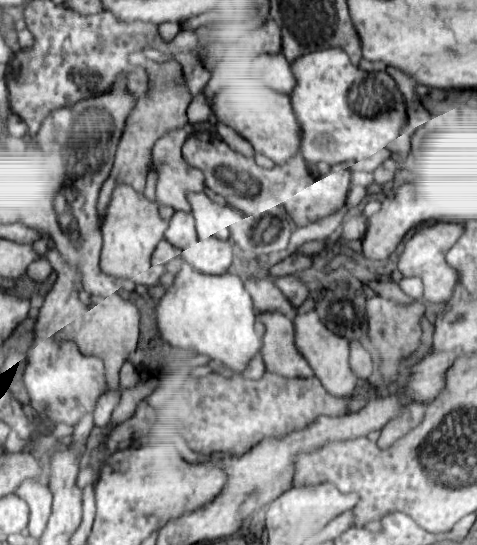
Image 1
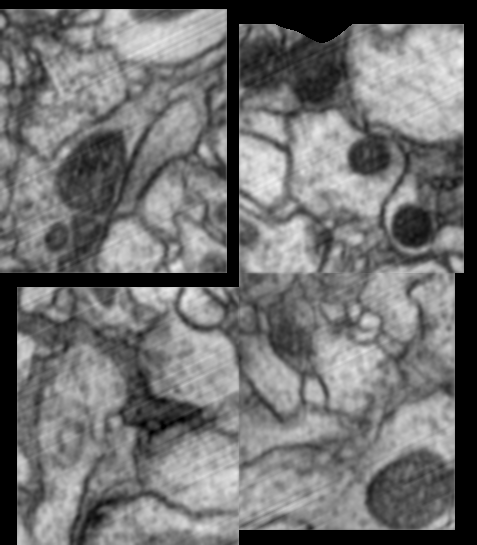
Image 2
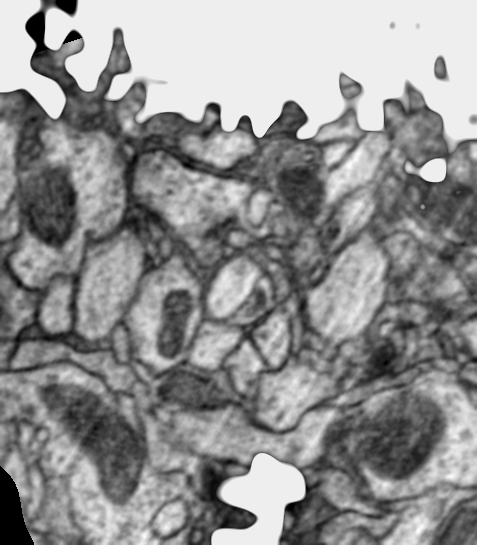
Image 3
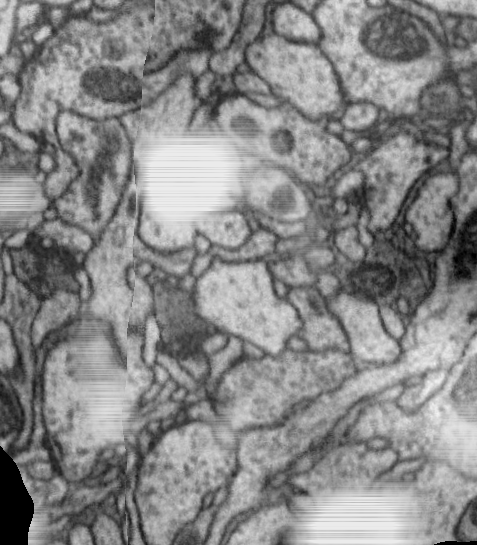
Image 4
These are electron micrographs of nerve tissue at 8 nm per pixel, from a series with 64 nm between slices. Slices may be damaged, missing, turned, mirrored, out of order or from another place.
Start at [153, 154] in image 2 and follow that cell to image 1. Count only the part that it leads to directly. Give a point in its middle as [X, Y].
[163, 107]

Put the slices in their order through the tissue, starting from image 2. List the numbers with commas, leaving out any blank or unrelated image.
2, 1, 4, 3

